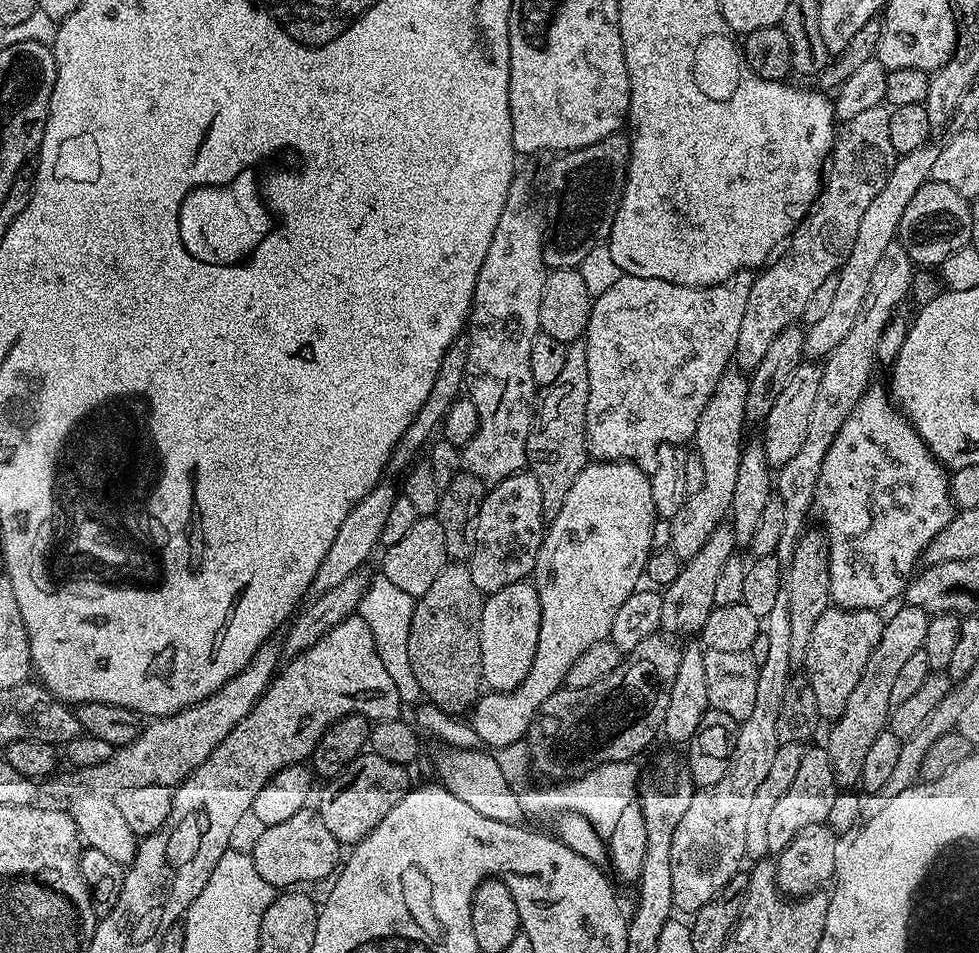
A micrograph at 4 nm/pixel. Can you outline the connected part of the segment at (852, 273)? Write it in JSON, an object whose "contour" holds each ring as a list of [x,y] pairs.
{"contour":[[[929,142],[910,154],[900,156],[893,168],[888,171],[886,186],[882,186],[882,190],[878,190],[878,195],[870,201],[870,207],[866,209],[866,215],[858,225],[858,235],[854,238],[854,247],[850,249],[850,258],[846,258],[835,277],[836,289],[832,292],[832,301],[829,302],[828,309],[812,325],[807,325],[804,334],[805,357],[828,356],[834,350],[834,346],[838,346],[838,342],[842,342],[842,338],[850,334],[850,326],[854,326],[854,318],[858,318],[858,310],[862,310],[866,290],[870,290],[870,278],[882,258],[882,250],[886,250],[886,246],[890,246],[897,239],[902,214],[906,211],[906,206],[910,206],[910,198],[914,198],[914,194],[918,194],[922,185],[928,183],[939,153],[939,147]]]}

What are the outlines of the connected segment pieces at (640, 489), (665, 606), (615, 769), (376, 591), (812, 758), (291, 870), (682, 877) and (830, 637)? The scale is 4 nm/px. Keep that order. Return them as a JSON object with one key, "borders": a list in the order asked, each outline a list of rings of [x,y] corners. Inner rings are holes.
{"borders":[[[[629,460],[589,462],[578,478],[574,478],[574,486],[570,486],[570,494],[566,494],[562,510],[558,510],[558,514],[547,525],[538,550],[534,583],[540,591],[542,622],[538,630],[538,650],[534,650],[530,674],[526,674],[526,678],[522,678],[514,690],[488,690],[476,701],[470,712],[470,727],[481,745],[492,750],[507,750],[512,744],[521,743],[527,737],[528,726],[540,711],[542,702],[546,702],[550,694],[565,685],[564,678],[570,666],[583,652],[590,650],[594,642],[611,637],[614,614],[618,614],[622,602],[626,602],[626,598],[637,591],[639,584],[636,583],[644,576],[648,555],[654,550],[651,546],[651,531],[657,519],[654,498],[650,494],[650,476],[639,464],[632,464]]],[[[721,526],[716,528],[706,544],[698,550],[689,560],[683,561],[678,578],[670,582],[662,592],[662,618],[660,627],[665,633],[676,636],[688,636],[699,633],[700,627],[710,618],[714,602],[714,585],[718,579],[718,570],[726,566],[726,562],[737,551],[736,536],[731,527]]],[[[619,760],[606,762],[576,780],[552,782],[548,788],[528,788],[519,793],[520,807],[532,816],[550,816],[573,812],[588,819],[600,837],[607,838],[618,823],[618,817],[634,802],[638,792],[638,781],[642,775],[641,769],[636,769],[637,761]]],[[[376,574],[373,580],[367,581],[358,609],[358,615],[364,619],[366,626],[370,626],[370,634],[374,634],[378,658],[382,658],[382,666],[386,666],[394,686],[398,689],[401,705],[404,706],[412,703],[415,705],[422,696],[418,678],[414,678],[414,670],[410,666],[410,622],[414,618],[415,605],[416,600],[410,594],[406,594],[406,590],[394,586],[390,578]]],[[[805,747],[802,763],[798,766],[798,774],[795,775],[794,782],[790,782],[790,788],[786,790],[786,794],[782,794],[782,798],[778,798],[774,811],[770,813],[770,819],[766,825],[766,842],[769,853],[783,852],[799,832],[806,830],[806,826],[823,824],[830,814],[830,805],[834,803],[838,791],[834,770],[830,766],[827,747],[811,747]]],[[[305,806],[284,822],[261,827],[259,831],[260,837],[250,847],[254,870],[277,890],[292,890],[297,886],[308,886],[304,884],[312,884],[315,880],[324,880],[328,875],[331,877],[341,863],[341,844],[334,834],[330,834],[319,811],[312,809],[311,812],[311,807]]],[[[783,594],[774,602],[770,614],[762,617],[762,632],[767,637],[767,657],[760,663],[758,670],[758,690],[754,697],[754,710],[750,718],[739,721],[740,732],[736,735],[736,745],[732,751],[732,761],[727,774],[709,788],[693,791],[690,806],[686,814],[682,814],[682,822],[678,822],[678,830],[674,830],[674,842],[670,846],[670,882],[672,883],[672,902],[677,909],[687,914],[694,914],[706,902],[719,896],[733,883],[736,871],[740,868],[740,860],[745,859],[746,850],[746,821],[750,805],[755,792],[758,791],[762,778],[770,771],[774,763],[774,754],[780,748],[778,738],[778,710],[782,707],[782,694],[786,690],[789,680],[794,676],[794,665],[790,658],[790,610]]],[[[830,606],[822,618],[814,622],[814,634],[810,634],[810,646],[804,654],[802,668],[808,671],[808,685],[814,690],[814,702],[818,702],[818,710],[825,721],[835,722],[842,710],[846,710],[846,701],[854,686],[858,686],[866,662],[882,638],[884,620],[880,615],[870,608],[854,610]]]]}

